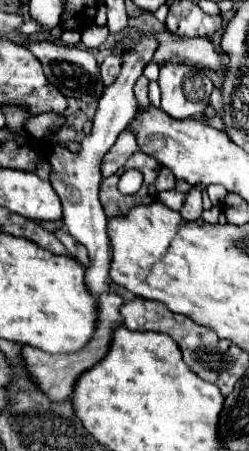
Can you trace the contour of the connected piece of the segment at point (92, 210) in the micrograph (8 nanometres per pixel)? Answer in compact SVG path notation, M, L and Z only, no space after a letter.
M143 37L135 51L129 53L123 59L123 69L117 77L117 81L109 87L105 87L99 105L97 105L97 113L93 119L93 131L81 141L81 149L77 153L71 153L69 149L55 145L51 151L51 185L55 189L55 193L59 195L61 203L63 203L63 221L65 221L65 229L81 243L87 247L89 251L89 267L85 271L85 285L89 289L89 293L93 297L99 297L101 293L109 291L109 263L111 263L111 249L109 249L109 237L105 231L107 225L107 215L101 207L99 201L99 183L101 183L101 159L103 155L113 147L117 135L127 127L127 123L135 117L137 113L137 99L133 95L133 85L139 79L139 75L143 73L143 67L151 61L153 51L155 51L157 43L153 37Z

